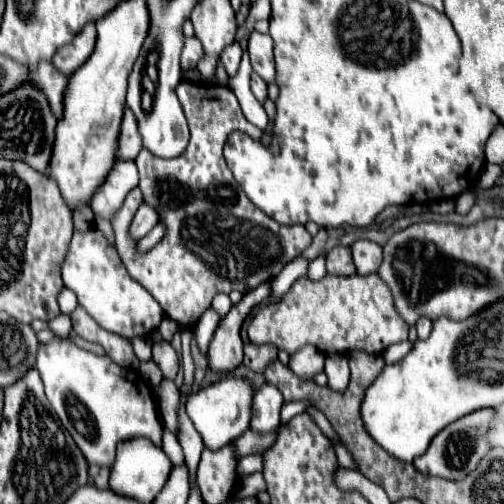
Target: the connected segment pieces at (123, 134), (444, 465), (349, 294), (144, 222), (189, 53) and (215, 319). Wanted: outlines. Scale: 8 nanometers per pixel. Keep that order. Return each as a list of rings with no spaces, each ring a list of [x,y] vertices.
[[[125,108],[121,132],[119,132],[117,160],[127,160],[127,158],[133,160],[139,150],[141,150],[141,136],[137,132],[137,120],[133,118],[133,112],[129,108]]]
[[[481,408],[475,410],[459,420],[455,420],[453,424],[445,426],[433,440],[429,450],[421,456],[415,458],[413,466],[425,474],[425,476],[439,476],[439,478],[447,478],[447,480],[463,480],[469,472],[473,472],[479,464],[479,460],[489,452],[489,428],[493,424],[493,408]]]
[[[377,272],[367,276],[325,274],[317,282],[301,276],[281,300],[263,306],[247,326],[251,344],[273,344],[289,354],[307,344],[313,344],[323,354],[347,354],[349,350],[379,354],[391,344],[407,340],[407,332],[409,326],[397,314],[393,294],[389,294],[389,286],[381,282]]]
[[[141,204],[131,226],[129,226],[129,236],[137,242],[139,238],[143,238],[155,224],[159,222],[159,216],[157,216],[157,210],[151,208],[149,204]]]
[[[185,38],[185,48],[181,52],[181,66],[183,66],[183,70],[197,66],[197,62],[203,58],[203,54],[205,52],[201,50],[201,44],[197,42],[197,38]]]
[[[209,308],[201,316],[201,320],[197,322],[197,326],[195,326],[195,342],[197,342],[199,350],[201,350],[201,354],[207,354],[207,348],[209,348],[209,342],[213,338],[213,332],[215,332],[215,328],[219,324],[219,318],[221,316],[215,310]]]

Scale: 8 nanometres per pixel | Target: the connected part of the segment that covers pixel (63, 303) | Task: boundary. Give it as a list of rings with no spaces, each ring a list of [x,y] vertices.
[[[63,288],[59,294],[59,308],[63,314],[71,314],[77,308],[77,296],[73,294],[73,290]]]

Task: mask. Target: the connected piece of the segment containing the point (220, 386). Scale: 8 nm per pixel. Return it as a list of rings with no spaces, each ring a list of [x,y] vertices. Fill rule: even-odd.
[[[223,378],[207,388],[201,388],[199,392],[195,392],[187,398],[187,404],[185,404],[187,416],[191,418],[195,430],[199,432],[205,448],[219,450],[221,446],[225,446],[225,442],[229,444],[233,438],[241,436],[249,428],[253,392],[255,392],[255,388],[251,386],[249,380]]]

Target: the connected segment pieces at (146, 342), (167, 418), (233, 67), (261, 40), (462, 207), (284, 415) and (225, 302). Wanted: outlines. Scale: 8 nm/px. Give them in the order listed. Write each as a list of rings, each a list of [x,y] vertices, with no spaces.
[[[139,336],[139,338],[133,338],[131,344],[133,344],[133,350],[135,350],[139,360],[143,360],[143,362],[151,360],[151,340],[149,338]]]
[[[163,380],[161,386],[157,386],[155,390],[155,396],[157,396],[157,404],[159,404],[159,412],[161,412],[161,420],[163,420],[163,426],[173,432],[173,434],[179,434],[179,420],[177,420],[177,410],[179,410],[179,390],[175,386],[173,380]]]
[[[239,42],[229,44],[229,46],[221,52],[221,60],[223,60],[223,64],[225,64],[229,76],[237,74],[237,70],[239,70],[239,62],[241,62],[241,44],[239,44]]]
[[[251,34],[249,54],[253,70],[261,78],[265,78],[265,82],[275,82],[277,70],[273,66],[273,40],[269,38],[269,34]]]
[[[467,190],[467,192],[463,192],[459,198],[457,198],[457,206],[455,206],[455,210],[459,212],[459,214],[467,214],[469,212],[469,208],[475,204],[475,198],[473,198],[473,194]]]
[[[287,402],[287,404],[283,404],[283,410],[281,410],[281,422],[287,422],[287,420],[291,420],[293,416],[301,414],[307,406],[309,406],[309,402]]]
[[[217,294],[217,298],[213,298],[213,306],[211,308],[215,308],[221,316],[225,316],[229,312],[229,308],[231,308],[229,296],[227,294]]]

